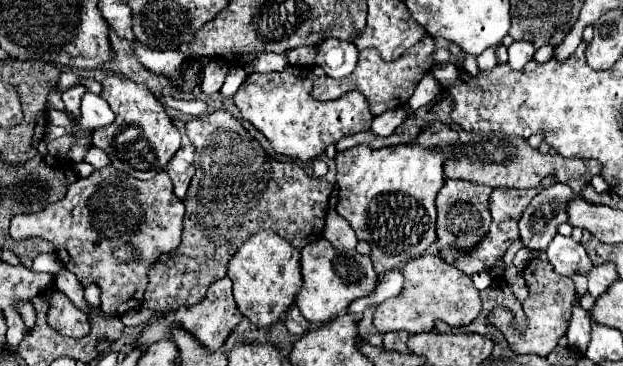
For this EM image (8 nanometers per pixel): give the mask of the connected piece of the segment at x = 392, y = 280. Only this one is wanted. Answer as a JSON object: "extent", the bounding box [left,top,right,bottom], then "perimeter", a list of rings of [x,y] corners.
{"extent":[347,270,403,316],"perimeter":[[[389,270],[385,276],[381,276],[381,280],[377,282],[375,290],[369,292],[369,296],[365,296],[365,300],[357,300],[357,304],[351,304],[347,310],[361,316],[365,308],[381,304],[387,298],[393,298],[401,292],[403,288],[403,274],[401,270]]]}

